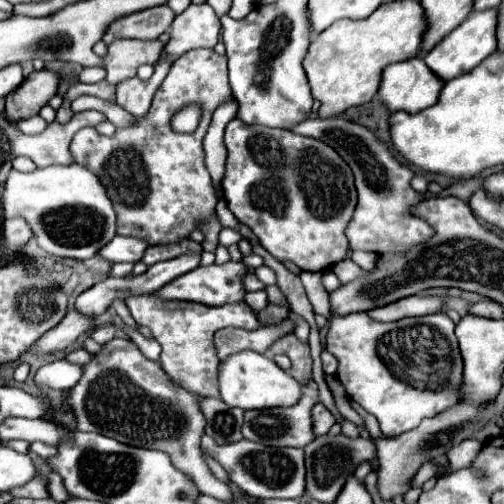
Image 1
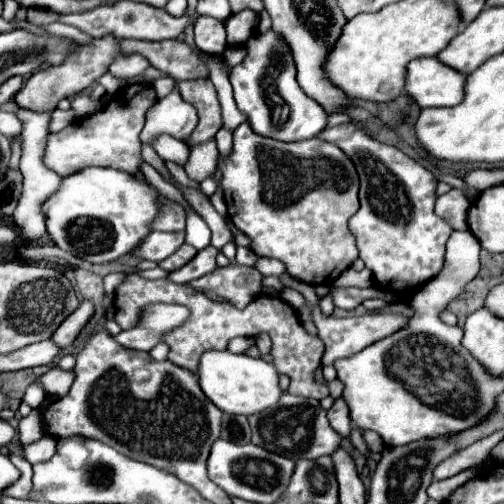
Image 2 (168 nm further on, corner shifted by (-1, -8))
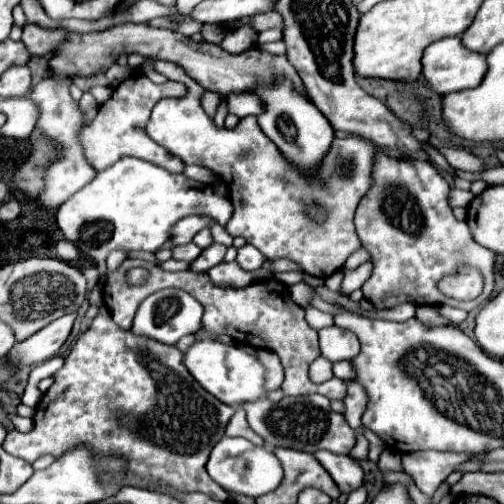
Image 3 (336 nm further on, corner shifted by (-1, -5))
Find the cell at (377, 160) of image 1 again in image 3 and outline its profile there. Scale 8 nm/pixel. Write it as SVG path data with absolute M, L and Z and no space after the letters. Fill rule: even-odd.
M376 151L372 187L360 201L354 217L356 233L374 265L362 291L364 299L376 309L390 309L398 303L412 301L416 305L452 305L472 311L490 299L494 289L492 265L496 253L472 241L466 221L454 217L448 205L448 193L448 181L432 163L420 159L394 159L384 151ZM458 267L480 269L484 277L482 295L472 301L456 301L440 293L440 279L456 273Z

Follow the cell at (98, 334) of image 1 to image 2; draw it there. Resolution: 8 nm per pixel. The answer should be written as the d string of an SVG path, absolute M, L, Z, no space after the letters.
M150 304L150 308L142 310L140 322L132 330L120 332L116 336L116 342L126 348L150 352L164 334L180 328L188 320L188 316L190 312L182 304Z

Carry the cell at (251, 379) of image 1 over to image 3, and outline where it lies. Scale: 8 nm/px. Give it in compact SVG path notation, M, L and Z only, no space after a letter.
M196 341L184 353L184 365L192 377L218 401L226 405L252 403L264 397L264 365L260 365L256 355L246 353L238 345L226 345L220 341Z

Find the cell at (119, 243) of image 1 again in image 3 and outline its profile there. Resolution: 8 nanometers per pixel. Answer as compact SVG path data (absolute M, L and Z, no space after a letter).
M190 215L190 217L180 219L180 221L172 227L172 237L170 237L172 245L176 247L176 245L190 243L192 237L194 237L200 229L208 227L212 221L214 221L214 219L210 219L210 217L198 217L198 215Z

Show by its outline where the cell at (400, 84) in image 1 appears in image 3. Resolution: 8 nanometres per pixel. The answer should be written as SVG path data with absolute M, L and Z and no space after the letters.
M460 37L440 39L440 41L432 43L428 49L424 49L422 75L428 81L428 85L432 87L432 91L436 91L438 95L448 95L448 93L460 91L460 89L472 89L472 87L480 85L484 73L486 73L486 55L468 51L460 43Z

